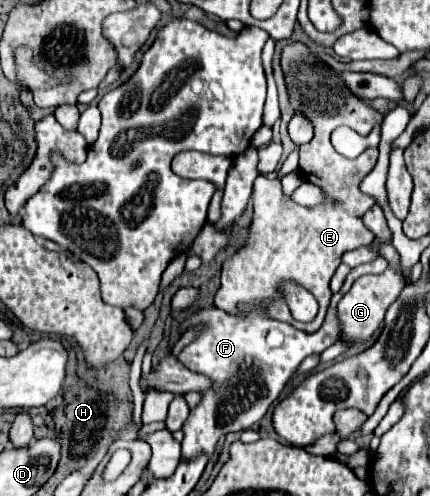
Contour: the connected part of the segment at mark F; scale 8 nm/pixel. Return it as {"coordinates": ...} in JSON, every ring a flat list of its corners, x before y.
{"coordinates":[[375,258,373,262,353,268,341,290,333,294,323,326,313,334,305,334,301,330,295,330,291,324,269,318,259,306,243,306,241,314,237,316,221,312,219,308,205,308,193,314,187,324,183,324,183,330,195,324,205,324,205,330,195,342,185,346,177,358,189,370,211,376,211,380,215,380,215,388,203,394,203,402,191,410,183,426,183,460,195,460,203,454,211,458,223,434,239,432,241,428,249,428,257,420,261,420,273,400,281,394,297,366,307,356,321,354,335,342,335,312,341,296,359,276,379,274,383,272,383,268,387,268,385,258]]}

